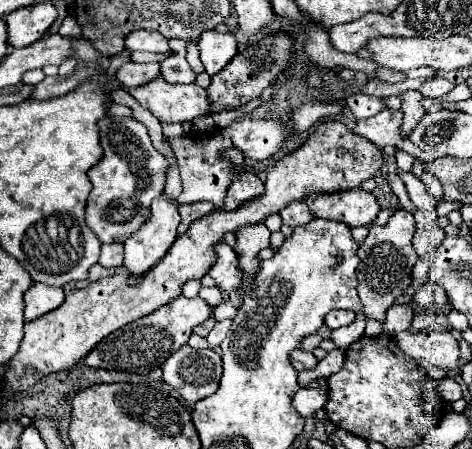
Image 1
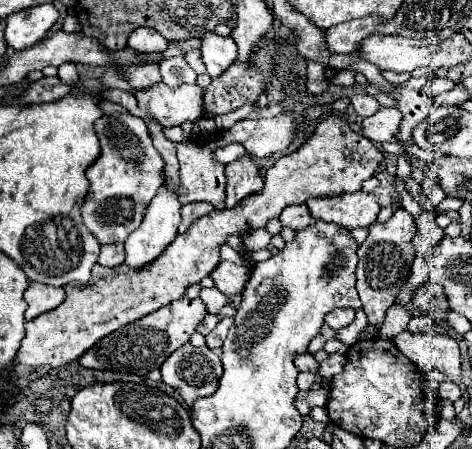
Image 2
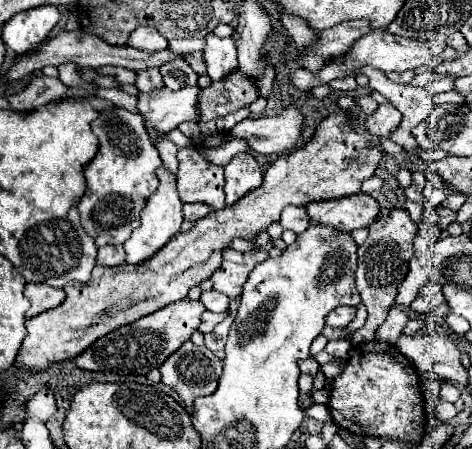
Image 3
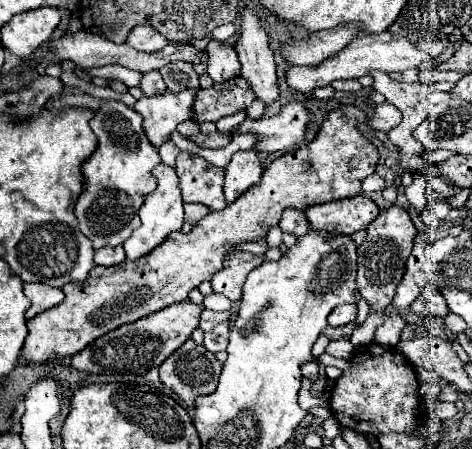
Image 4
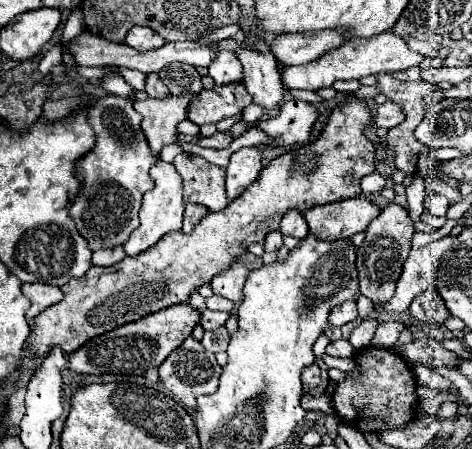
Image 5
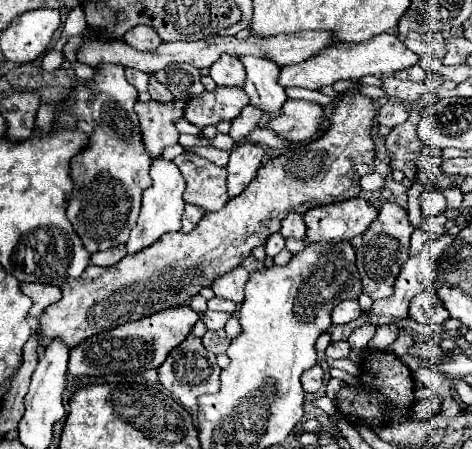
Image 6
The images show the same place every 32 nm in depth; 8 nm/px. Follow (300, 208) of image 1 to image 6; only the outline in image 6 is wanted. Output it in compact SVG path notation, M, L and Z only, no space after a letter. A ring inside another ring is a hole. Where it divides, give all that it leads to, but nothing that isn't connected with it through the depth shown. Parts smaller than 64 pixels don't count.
M290 212L290 214L282 220L280 234L282 234L284 238L300 238L300 240L304 240L304 238L306 238L304 218L302 218L298 212Z

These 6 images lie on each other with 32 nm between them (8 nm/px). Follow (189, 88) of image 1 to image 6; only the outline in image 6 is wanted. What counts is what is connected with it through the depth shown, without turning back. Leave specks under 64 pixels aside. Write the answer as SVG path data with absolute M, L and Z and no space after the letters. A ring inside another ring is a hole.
M174 98L172 102L136 102L134 110L140 116L140 128L144 144L152 158L158 158L166 146L178 144L176 120L184 118L184 108L188 100Z

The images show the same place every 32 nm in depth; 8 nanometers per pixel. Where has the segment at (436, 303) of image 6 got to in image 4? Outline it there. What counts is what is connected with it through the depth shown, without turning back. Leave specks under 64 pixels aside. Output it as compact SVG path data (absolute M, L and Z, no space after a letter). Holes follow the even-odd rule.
M428 284L420 296L412 302L410 310L416 314L416 316L434 316L434 318L446 318L448 316L448 306L446 306L446 300L440 292L440 288L436 284Z

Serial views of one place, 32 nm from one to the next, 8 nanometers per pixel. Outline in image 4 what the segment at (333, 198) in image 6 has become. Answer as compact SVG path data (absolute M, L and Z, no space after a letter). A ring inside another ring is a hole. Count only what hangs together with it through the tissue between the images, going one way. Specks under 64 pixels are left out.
M340 106L322 122L316 138L288 154L276 158L264 172L262 182L250 188L240 200L228 204L224 210L210 212L200 220L192 232L174 232L166 244L160 244L152 256L144 260L124 260L118 266L94 266L86 282L66 284L66 298L56 308L28 320L28 336L22 346L20 362L48 364L50 360L74 356L90 342L124 324L136 322L156 310L174 302L188 300L188 292L200 282L210 280L224 264L224 254L236 250L236 242L258 242L266 236L270 226L280 222L284 208L306 210L312 204L332 202L360 194L364 178L374 174L378 164L376 146L364 138L358 124L364 120L364 110L356 106Z

